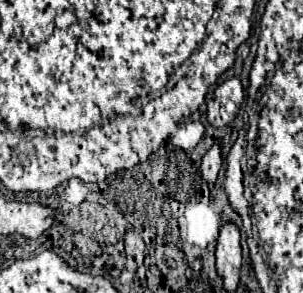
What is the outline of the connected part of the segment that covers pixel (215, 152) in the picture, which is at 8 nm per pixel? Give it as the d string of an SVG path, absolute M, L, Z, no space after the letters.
M215 144L201 160L201 178L209 186L213 186L215 180L217 180L219 168L221 168L221 148L219 148L219 144Z

